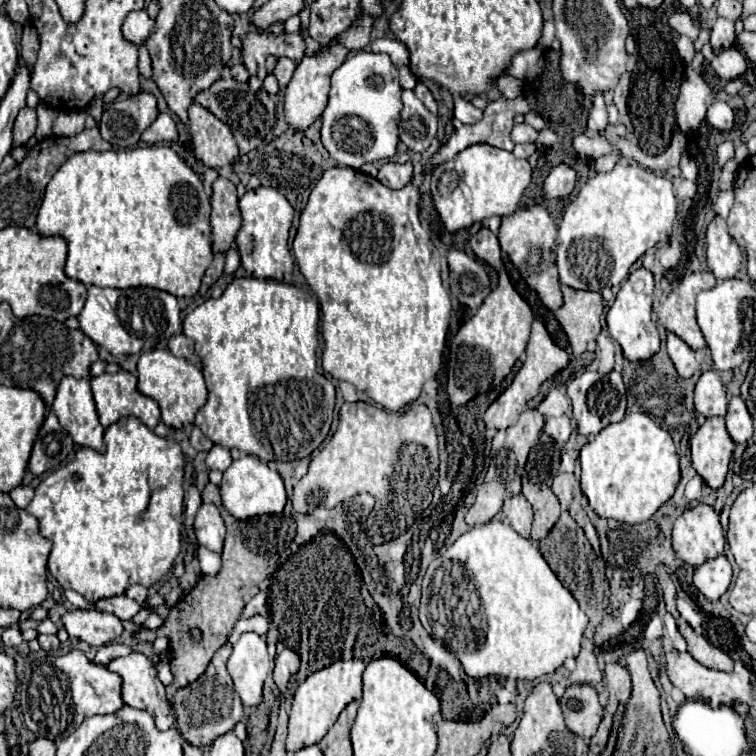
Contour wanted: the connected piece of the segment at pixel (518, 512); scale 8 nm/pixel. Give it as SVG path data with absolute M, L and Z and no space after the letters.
M518 494L518 496L512 496L504 502L504 508L502 512L506 514L506 518L510 520L512 528L522 534L524 538L530 536L530 526L532 526L532 506L530 502Z

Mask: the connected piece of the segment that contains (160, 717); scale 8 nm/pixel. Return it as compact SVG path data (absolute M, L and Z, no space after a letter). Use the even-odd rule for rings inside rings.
M132 652L128 656L122 656L122 658L116 658L108 664L108 668L112 672L118 672L122 676L122 698L128 706L132 708L140 708L140 710L146 710L148 714L154 716L156 720L156 728L158 730L168 730L174 726L174 716L172 716L172 706L166 698L166 690L164 690L164 684L158 680L158 674L156 674L156 668L152 664L152 660L144 654L138 654L138 652Z

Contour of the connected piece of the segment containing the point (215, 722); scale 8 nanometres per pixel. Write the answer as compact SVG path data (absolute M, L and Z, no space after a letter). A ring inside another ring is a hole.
M226 642L212 658L210 666L206 668L206 672L192 684L180 688L174 694L174 710L176 710L176 728L180 730L182 738L186 742L190 742L192 746L206 746L212 744L218 736L230 732L244 716L242 712L242 704L240 698L234 692L234 686L230 682L228 670L226 670L226 660L232 652L232 644Z

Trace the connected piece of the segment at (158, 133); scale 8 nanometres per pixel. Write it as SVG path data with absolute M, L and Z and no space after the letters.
M162 112L158 114L158 118L142 132L140 136L142 142L146 144L156 144L156 142L174 142L178 140L178 132L176 132L176 124L170 118L170 114Z

